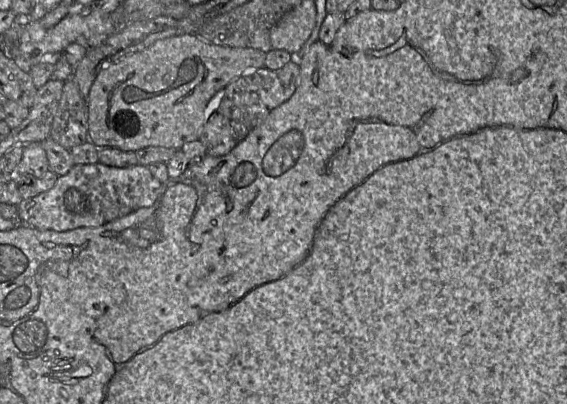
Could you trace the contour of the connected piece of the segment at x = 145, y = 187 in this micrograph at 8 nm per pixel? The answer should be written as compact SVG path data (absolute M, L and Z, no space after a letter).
M76 164L70 171L58 177L55 185L34 197L23 199L18 204L18 223L40 230L68 231L81 227L99 227L128 215L140 208L149 207L156 201L163 183L155 178L147 166L135 165L119 168L95 164Z

